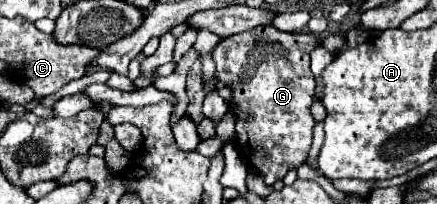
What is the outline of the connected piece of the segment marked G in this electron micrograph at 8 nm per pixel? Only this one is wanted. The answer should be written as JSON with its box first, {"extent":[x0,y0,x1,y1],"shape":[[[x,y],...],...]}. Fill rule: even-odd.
{"extent":[214,27,318,185],"shape":[[[266,27],[266,29],[252,29],[250,33],[238,33],[234,37],[226,37],[222,39],[222,43],[218,43],[218,47],[214,49],[214,61],[216,61],[216,73],[218,73],[218,79],[222,83],[226,83],[228,87],[232,87],[234,95],[232,95],[232,101],[230,101],[230,109],[234,111],[236,115],[236,147],[240,149],[240,153],[244,157],[248,157],[246,161],[256,167],[262,175],[264,175],[264,181],[266,185],[272,185],[276,179],[282,179],[286,175],[288,169],[292,167],[298,167],[306,161],[308,157],[308,151],[310,151],[310,145],[312,145],[312,127],[314,127],[314,117],[310,113],[310,105],[314,101],[314,75],[310,71],[310,51],[318,45],[318,39],[314,35],[308,35],[308,33],[284,33],[284,31],[278,31],[276,27]]]}

